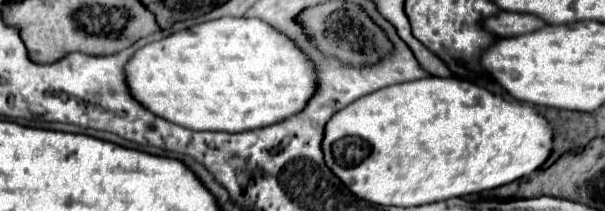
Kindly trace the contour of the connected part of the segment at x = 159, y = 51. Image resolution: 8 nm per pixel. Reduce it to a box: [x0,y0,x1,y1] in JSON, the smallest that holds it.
[127,17,317,133]

